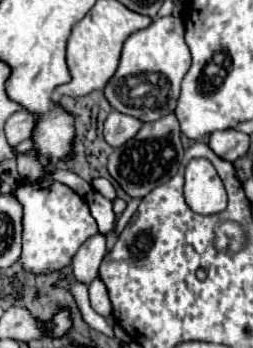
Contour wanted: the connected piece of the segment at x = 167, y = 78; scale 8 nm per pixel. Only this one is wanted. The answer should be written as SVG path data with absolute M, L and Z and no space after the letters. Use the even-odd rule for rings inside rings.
M156 17L150 27L132 33L122 49L118 71L114 79L108 81L104 95L108 103L130 117L140 119L142 123L158 121L166 113L174 113L178 105L180 83L186 71L190 69L190 49L184 43L184 21L180 17Z

